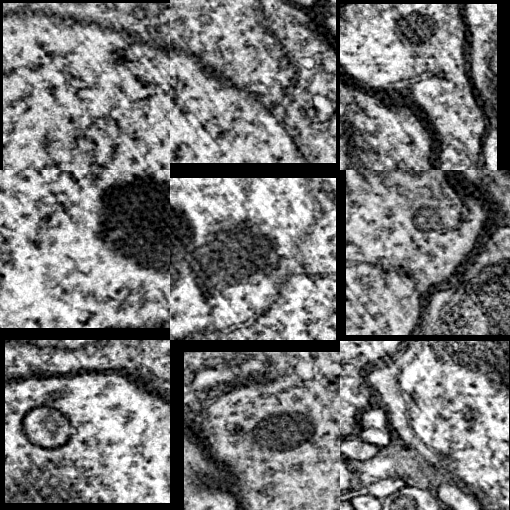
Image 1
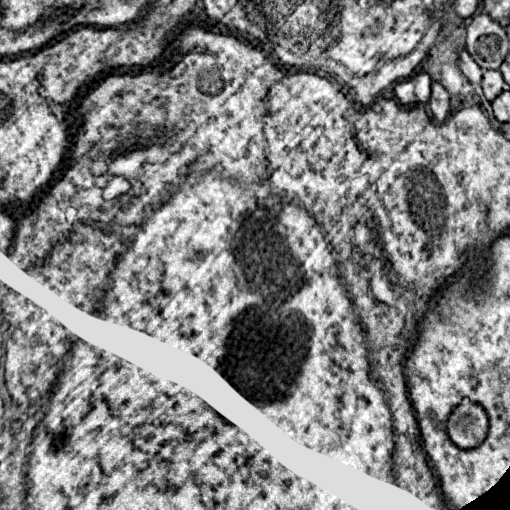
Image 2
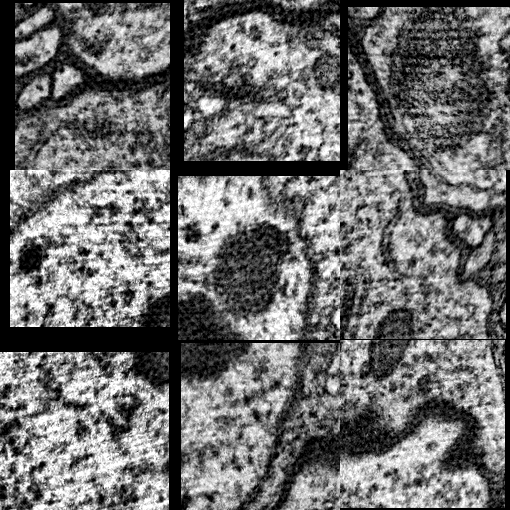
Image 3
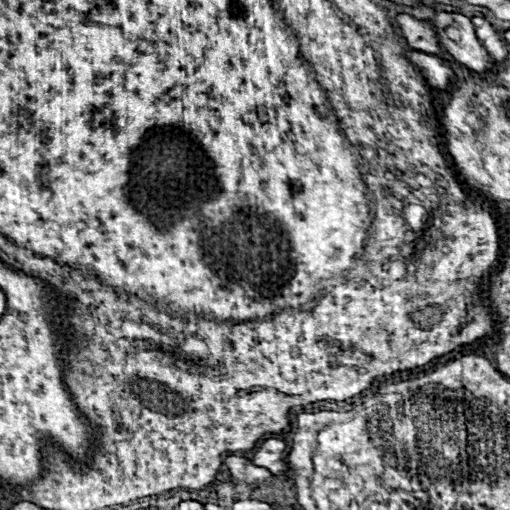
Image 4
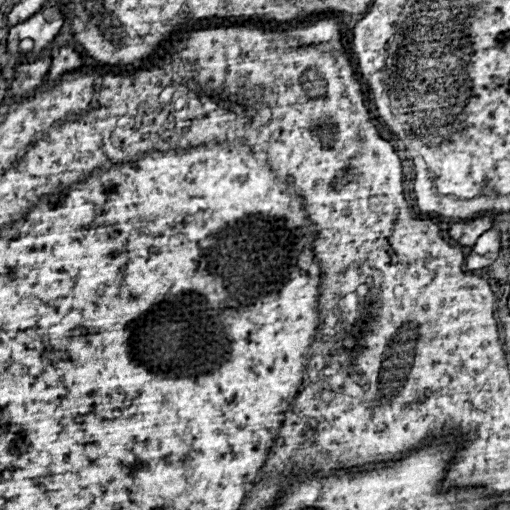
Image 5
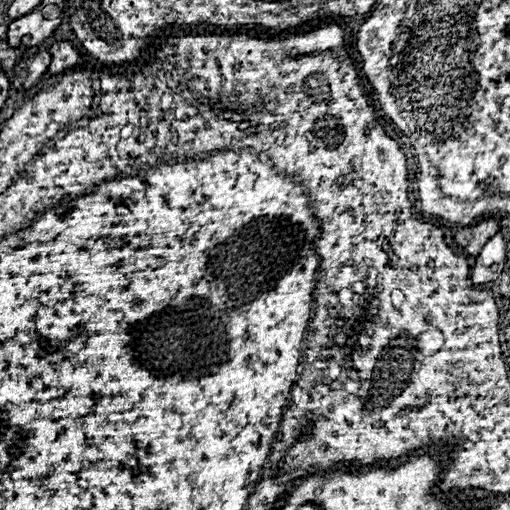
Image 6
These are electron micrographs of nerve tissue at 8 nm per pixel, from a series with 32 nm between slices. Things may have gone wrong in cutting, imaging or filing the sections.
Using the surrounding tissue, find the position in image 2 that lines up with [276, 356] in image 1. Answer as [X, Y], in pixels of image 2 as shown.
[348, 217]

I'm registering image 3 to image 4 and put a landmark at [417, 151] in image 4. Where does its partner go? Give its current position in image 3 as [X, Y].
[146, 109]

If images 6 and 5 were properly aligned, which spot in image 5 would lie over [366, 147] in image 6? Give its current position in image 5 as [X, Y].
[361, 149]

